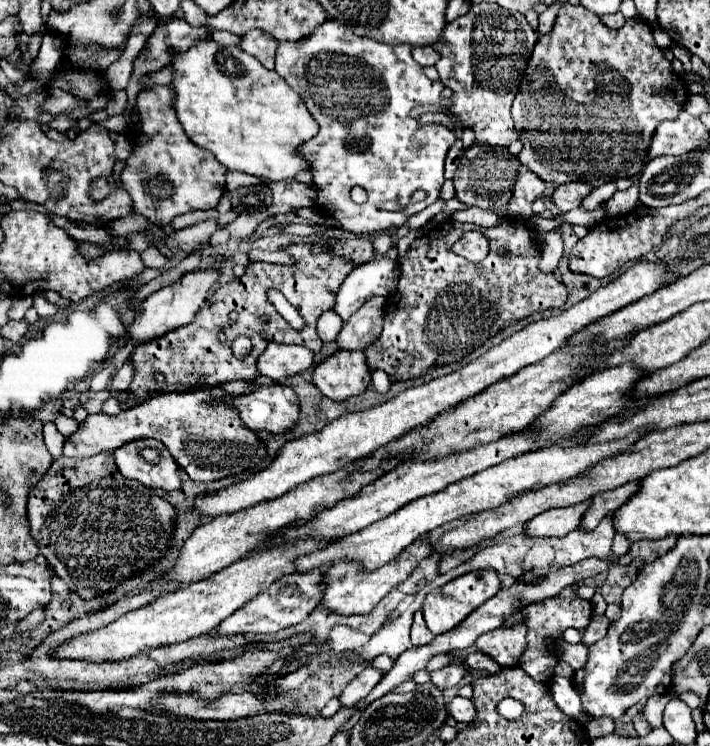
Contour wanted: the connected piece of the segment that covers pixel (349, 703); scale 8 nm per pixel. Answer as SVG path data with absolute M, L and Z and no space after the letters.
M366 666L338 696L340 706L342 708L354 708L362 698L366 698L370 694L370 690L380 682L382 674L378 670L374 670L372 666Z

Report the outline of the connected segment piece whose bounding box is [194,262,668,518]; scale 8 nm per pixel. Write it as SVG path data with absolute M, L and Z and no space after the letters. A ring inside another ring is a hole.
M662 262L634 264L622 276L618 276L614 282L598 288L594 294L590 294L582 302L560 312L558 316L528 324L526 328L512 334L510 338L506 338L504 342L500 342L486 354L472 360L468 366L462 366L456 372L450 372L448 376L436 378L422 386L408 388L408 390L400 392L396 398L392 398L380 406L374 406L370 410L344 414L338 420L330 422L320 432L286 442L268 470L262 470L244 482L232 484L226 490L198 496L194 502L196 510L210 518L216 518L222 514L234 514L234 512L254 506L258 502L278 498L278 496L286 494L288 490L292 490L294 486L300 486L316 476L336 472L338 468L346 466L348 462L366 458L366 454L372 454L372 450L376 450L376 448L380 450L382 446L390 444L394 438L402 438L402 434L406 434L406 430L414 430L414 426L424 426L426 422L430 422L430 418L434 418L434 414L442 414L442 410L452 410L458 402L464 402L466 398L472 398L474 394L480 394L482 390L486 390L486 386L492 386L494 382L500 382L502 378L510 378L514 372L518 372L534 362L540 362L544 356L548 356L550 352L560 348L566 342L566 338L572 338L574 334L578 334L578 330L584 330L592 320L604 318L606 314L614 314L614 310L622 310L622 306L634 304L636 300L656 292L658 288L662 288L666 284L666 274L668 272L662 266Z

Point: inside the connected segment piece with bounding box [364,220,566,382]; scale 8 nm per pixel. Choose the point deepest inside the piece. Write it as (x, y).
(444, 307)

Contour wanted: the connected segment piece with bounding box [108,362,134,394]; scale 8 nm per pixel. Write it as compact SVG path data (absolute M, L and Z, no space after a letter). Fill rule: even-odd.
M126 362L116 374L114 374L114 378L112 378L112 382L110 382L110 386L108 386L108 390L110 390L110 394L116 394L116 392L122 392L122 390L126 390L128 386L130 386L130 380L132 380L132 376L134 376L134 368Z

